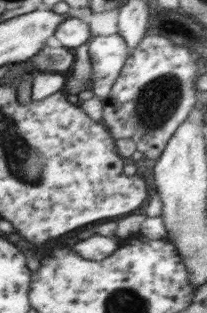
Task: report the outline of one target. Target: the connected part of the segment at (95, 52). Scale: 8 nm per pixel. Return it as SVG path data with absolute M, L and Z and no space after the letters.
M118 33L92 39L89 45L92 70L87 88L92 90L96 97L104 98L110 94L129 53L126 41Z

